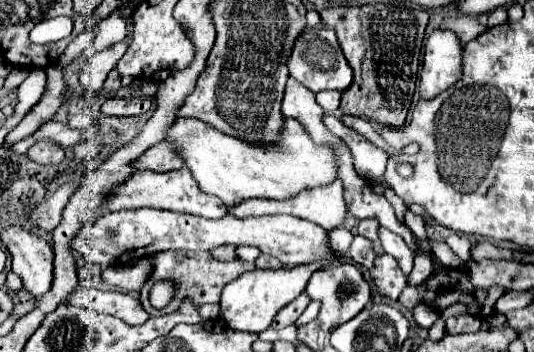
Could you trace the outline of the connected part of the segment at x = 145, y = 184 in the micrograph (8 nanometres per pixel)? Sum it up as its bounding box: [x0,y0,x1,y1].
[106,168,227,218]

